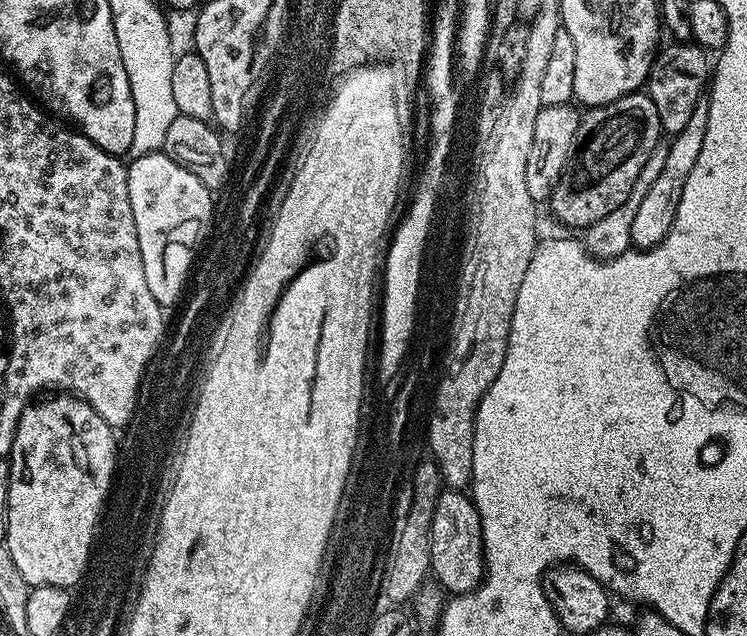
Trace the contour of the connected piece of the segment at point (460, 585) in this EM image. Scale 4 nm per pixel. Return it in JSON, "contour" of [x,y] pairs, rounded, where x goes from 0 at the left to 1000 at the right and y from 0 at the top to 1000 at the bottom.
{"contour":[[[621,770],[590,772],[581,796],[576,827],[577,904],[596,932],[633,931],[648,910],[648,854],[643,832],[643,810],[631,778]]]}

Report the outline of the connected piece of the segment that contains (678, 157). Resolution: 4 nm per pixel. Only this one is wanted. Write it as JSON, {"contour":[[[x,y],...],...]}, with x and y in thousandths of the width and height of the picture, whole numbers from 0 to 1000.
{"contour":[[[937,157],[929,167],[929,179],[918,200],[898,215],[892,242],[892,256],[886,261],[880,283],[870,286],[870,299],[859,310],[849,351],[843,355],[846,390],[866,393],[881,387],[897,368],[897,355],[902,355],[902,336],[908,336],[908,318],[913,318],[913,299],[918,299],[918,280],[924,280],[924,267],[929,267],[929,255],[934,255],[934,241],[940,237],[940,222],[945,219],[948,197],[948,159]]]}

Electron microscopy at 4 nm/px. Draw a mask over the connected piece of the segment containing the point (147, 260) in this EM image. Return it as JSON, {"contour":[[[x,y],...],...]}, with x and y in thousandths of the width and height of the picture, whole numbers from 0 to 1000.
{"contour":[[[218,236],[183,245],[175,255],[170,259],[174,330],[179,330],[195,450],[201,450],[201,462],[213,478],[226,481],[240,469],[241,458],[244,465],[246,445],[253,445],[273,363],[286,338],[286,308],[254,267],[238,261]]]}

